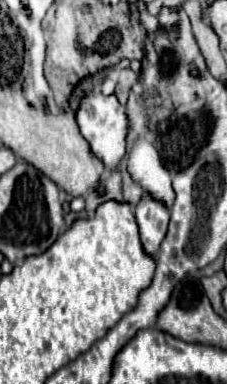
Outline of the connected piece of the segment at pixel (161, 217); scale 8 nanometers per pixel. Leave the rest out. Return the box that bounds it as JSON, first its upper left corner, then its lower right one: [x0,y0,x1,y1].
[135,196,169,256]

